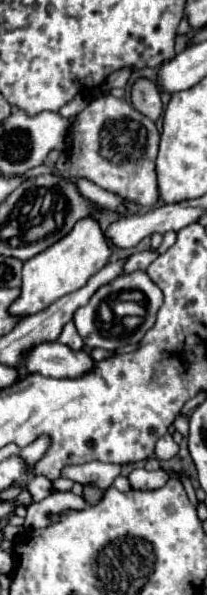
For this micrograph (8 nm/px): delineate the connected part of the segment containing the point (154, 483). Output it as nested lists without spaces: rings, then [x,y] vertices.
[[[136,468],[128,474],[128,482],[134,490],[158,490],[168,482],[168,474],[162,468],[156,470],[156,472]]]

